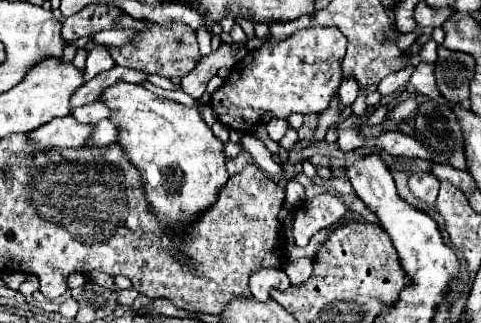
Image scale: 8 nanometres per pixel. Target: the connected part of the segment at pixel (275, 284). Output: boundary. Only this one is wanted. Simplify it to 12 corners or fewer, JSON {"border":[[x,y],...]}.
{"border":[[260,268],[250,276],[250,292],[268,302],[270,290],[290,288],[284,270]]}

